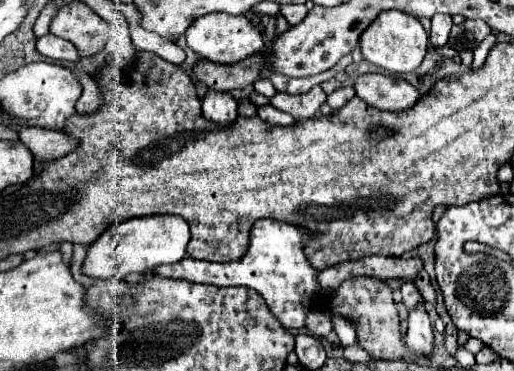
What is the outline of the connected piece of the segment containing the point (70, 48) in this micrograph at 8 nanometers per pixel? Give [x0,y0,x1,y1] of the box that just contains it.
[37,34,81,62]

